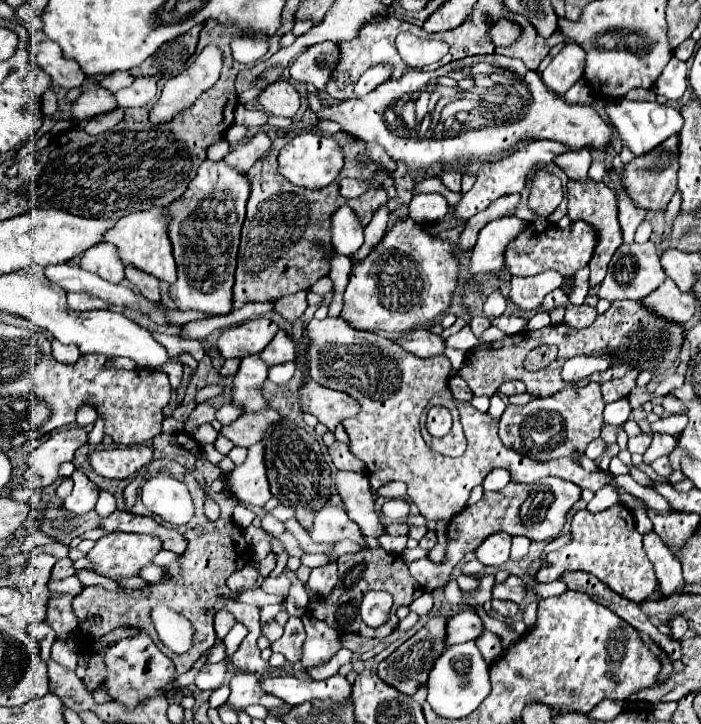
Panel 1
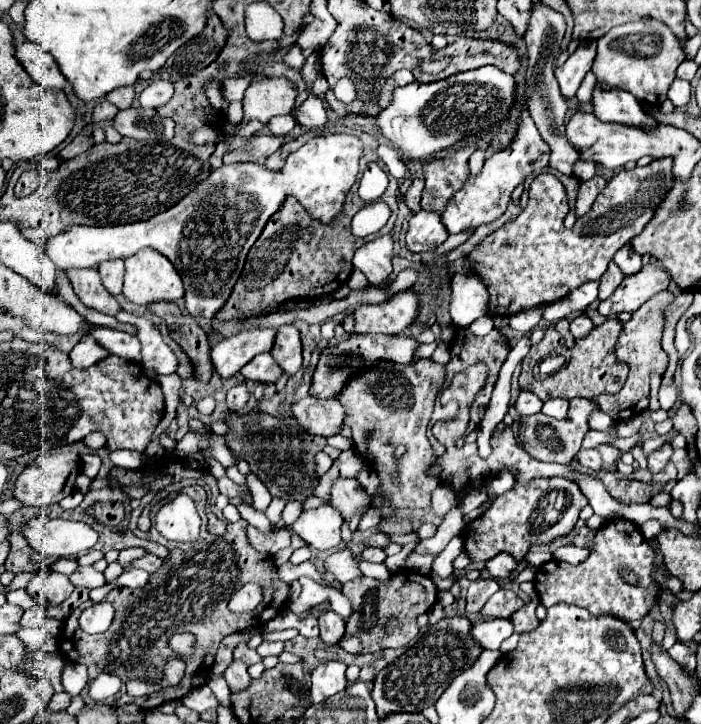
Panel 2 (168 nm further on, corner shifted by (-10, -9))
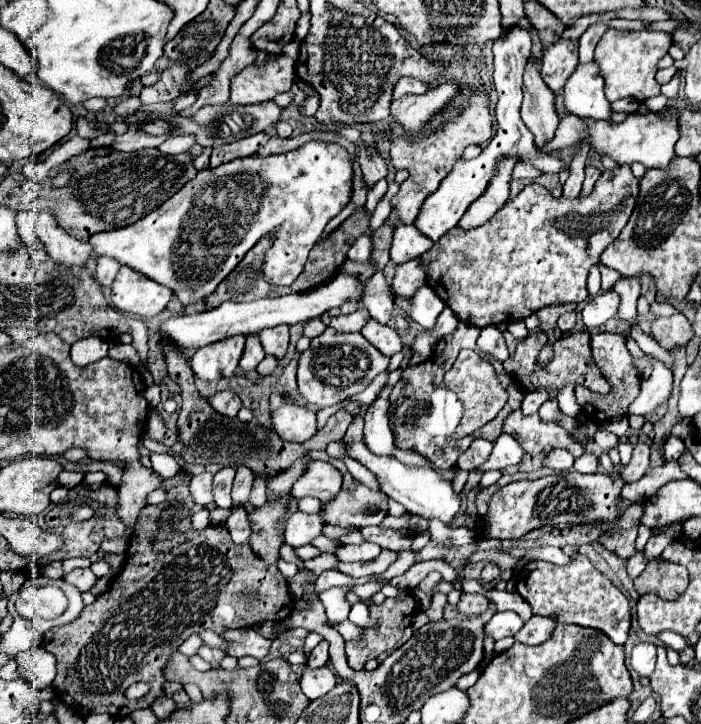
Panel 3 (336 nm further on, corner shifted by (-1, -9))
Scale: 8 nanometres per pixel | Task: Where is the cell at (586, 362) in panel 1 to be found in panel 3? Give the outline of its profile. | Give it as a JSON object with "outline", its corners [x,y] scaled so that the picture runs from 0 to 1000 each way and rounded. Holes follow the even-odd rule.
{"outline":[[[874,459],[849,461],[843,467],[843,481],[846,481],[849,503],[854,506],[854,511],[860,511],[860,519],[872,530],[872,541],[869,544],[849,544],[849,541],[843,541],[837,536],[820,536],[820,550],[823,550],[823,558],[832,564],[832,569],[835,569],[835,575],[840,580],[863,583],[869,577],[894,572],[897,558],[912,544],[914,525],[909,525],[909,514],[906,514],[906,506],[903,506],[903,492],[894,483],[894,464],[892,461],[874,461]]]}

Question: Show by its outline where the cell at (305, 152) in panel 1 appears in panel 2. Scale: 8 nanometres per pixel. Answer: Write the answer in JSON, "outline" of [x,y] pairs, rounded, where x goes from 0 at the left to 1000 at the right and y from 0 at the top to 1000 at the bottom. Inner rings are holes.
{"outline":[[[465,185],[465,188],[439,193],[428,207],[417,210],[399,235],[382,235],[379,229],[359,227],[359,224],[357,227],[351,227],[351,224],[320,227],[311,235],[302,235],[302,240],[291,251],[285,251],[285,257],[280,257],[268,271],[262,271],[251,285],[245,285],[243,290],[228,293],[211,304],[177,309],[177,312],[148,312],[148,315],[100,312],[88,323],[68,331],[68,354],[74,356],[74,362],[83,370],[103,373],[103,370],[137,370],[148,359],[160,359],[160,356],[177,359],[203,343],[217,343],[217,345],[234,351],[254,373],[254,378],[262,390],[262,401],[265,401],[265,428],[274,436],[288,436],[288,439],[300,442],[325,414],[325,409],[340,387],[340,378],[345,373],[345,365],[354,354],[354,345],[359,343],[359,337],[377,318],[382,301],[388,301],[388,296],[394,296],[394,290],[399,287],[399,282],[405,282],[405,276],[411,271],[419,271],[434,285],[434,290],[439,290],[439,296],[448,304],[454,304],[456,309],[471,309],[479,301],[479,296],[488,290],[496,262],[508,251],[511,218],[516,213],[516,204],[519,204],[519,199],[508,188]]]}

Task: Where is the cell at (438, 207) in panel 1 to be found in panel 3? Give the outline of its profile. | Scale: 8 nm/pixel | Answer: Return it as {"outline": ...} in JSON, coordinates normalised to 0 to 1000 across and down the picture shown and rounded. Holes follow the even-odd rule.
{"outline":[[[572,309],[563,318],[561,337],[558,337],[558,359],[563,365],[575,365],[581,359],[589,359],[609,345],[615,345],[618,334],[606,323],[601,323],[589,309]]]}

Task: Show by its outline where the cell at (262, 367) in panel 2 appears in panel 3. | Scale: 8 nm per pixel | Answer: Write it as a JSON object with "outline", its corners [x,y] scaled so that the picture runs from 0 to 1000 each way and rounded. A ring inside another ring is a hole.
{"outline":[[[355,461],[352,464],[352,472],[350,472],[350,486],[344,492],[344,500],[341,500],[341,508],[347,514],[358,514],[367,508],[367,503],[378,494],[378,486],[375,486],[375,478],[369,472],[369,464],[367,461]]]}

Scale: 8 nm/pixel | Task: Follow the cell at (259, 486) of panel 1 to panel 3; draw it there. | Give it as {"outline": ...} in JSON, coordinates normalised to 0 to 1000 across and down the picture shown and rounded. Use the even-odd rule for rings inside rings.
{"outline":[[[287,652],[278,655],[272,663],[272,682],[278,688],[278,696],[304,696],[304,655],[301,652]]]}

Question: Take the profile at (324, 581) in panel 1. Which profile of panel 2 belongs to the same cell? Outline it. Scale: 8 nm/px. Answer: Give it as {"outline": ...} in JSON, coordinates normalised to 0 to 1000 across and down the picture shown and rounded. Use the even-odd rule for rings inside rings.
{"outline":[[[468,843],[454,854],[454,859],[456,859],[456,884],[465,892],[479,892],[491,878],[491,856],[474,843]]]}

